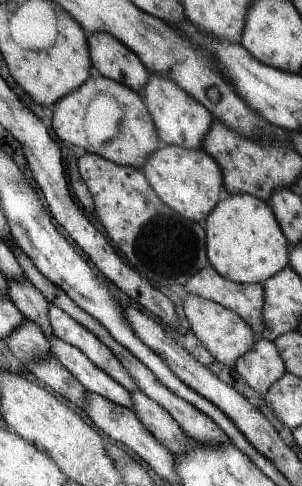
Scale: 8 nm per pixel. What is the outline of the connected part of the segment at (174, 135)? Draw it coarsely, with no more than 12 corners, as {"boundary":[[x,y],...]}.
{"boundary":[[171,79],[143,91],[168,146],[197,150],[214,115]]}

